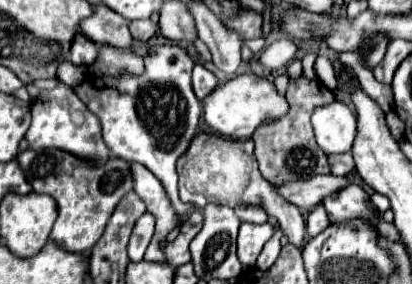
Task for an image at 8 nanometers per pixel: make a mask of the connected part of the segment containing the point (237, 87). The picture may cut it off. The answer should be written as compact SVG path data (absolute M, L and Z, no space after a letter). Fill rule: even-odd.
M239 75L219 85L203 99L203 119L211 133L229 139L249 139L263 121L275 121L287 115L287 101L275 91L275 85L257 75Z

